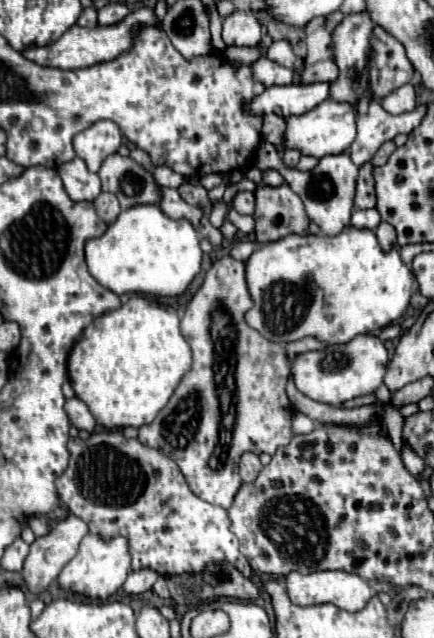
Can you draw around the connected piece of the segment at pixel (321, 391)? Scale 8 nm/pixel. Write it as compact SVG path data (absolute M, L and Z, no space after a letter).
M360 334L348 344L326 346L324 350L296 356L292 360L292 376L296 388L308 398L338 406L356 396L372 394L382 384L386 364L388 364L388 350L384 342L376 334Z

